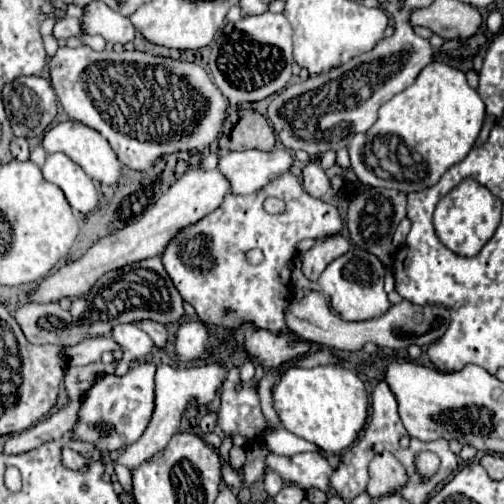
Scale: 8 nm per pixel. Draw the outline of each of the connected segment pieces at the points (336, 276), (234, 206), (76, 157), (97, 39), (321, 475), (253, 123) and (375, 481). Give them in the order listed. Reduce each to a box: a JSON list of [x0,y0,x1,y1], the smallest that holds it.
[[319,248,391,322],[161,172,343,332],[41,122,121,184],[77,34,106,51],[265,454,333,492],[219,108,275,150],[365,452,407,500]]

